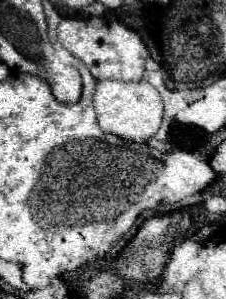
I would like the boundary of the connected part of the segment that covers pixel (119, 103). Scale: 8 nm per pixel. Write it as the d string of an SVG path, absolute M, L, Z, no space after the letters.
M103 80L97 84L95 100L93 100L99 126L105 132L113 132L117 136L123 136L127 140L143 142L151 138L159 128L163 120L163 102L155 86L151 86L147 80L137 82L123 82L123 80Z

